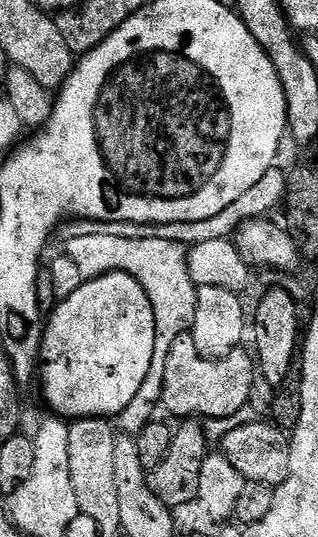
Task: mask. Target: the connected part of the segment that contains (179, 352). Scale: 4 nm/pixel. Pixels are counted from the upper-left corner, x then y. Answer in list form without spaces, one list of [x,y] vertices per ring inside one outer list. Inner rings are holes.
[[[184,335],[169,347],[169,359],[165,359],[165,383],[163,384],[162,408],[168,409],[178,419],[204,419],[203,417],[231,417],[247,405],[251,388],[257,381],[257,365],[250,352],[236,351],[227,357],[203,357],[197,351],[190,335]]]

